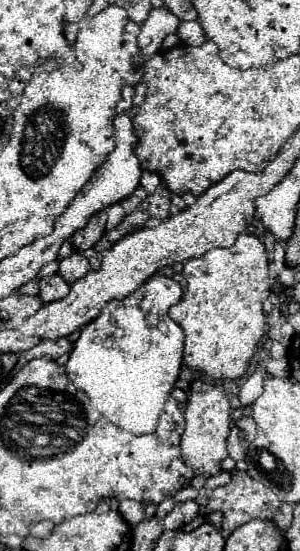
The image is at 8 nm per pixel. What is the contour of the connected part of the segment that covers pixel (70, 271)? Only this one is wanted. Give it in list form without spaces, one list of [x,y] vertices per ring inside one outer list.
[[[74,250],[68,258],[64,258],[64,260],[60,260],[60,276],[68,282],[68,284],[74,284],[78,278],[82,278],[86,272],[90,270],[90,266],[88,266],[88,262],[86,262],[86,258],[78,252],[78,250]]]

